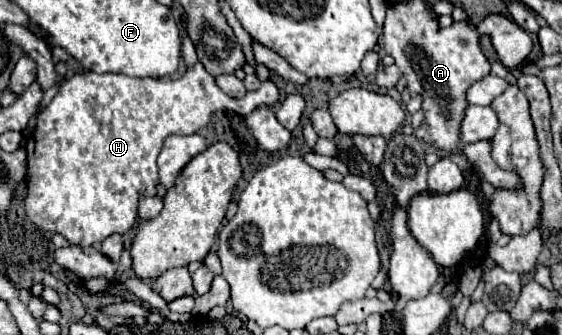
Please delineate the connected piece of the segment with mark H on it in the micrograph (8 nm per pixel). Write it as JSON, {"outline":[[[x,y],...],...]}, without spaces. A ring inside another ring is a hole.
{"outline":[[[198,61],[194,63],[192,67],[186,69],[186,73],[180,77],[180,79],[168,79],[168,81],[158,81],[158,79],[136,79],[136,77],[128,77],[128,75],[122,75],[122,73],[106,73],[106,75],[100,75],[100,73],[94,73],[94,71],[86,71],[86,73],[76,73],[72,75],[70,79],[66,79],[66,83],[60,85],[56,97],[52,99],[52,103],[38,115],[38,121],[36,121],[36,129],[32,131],[32,137],[26,141],[26,153],[28,153],[28,177],[26,177],[26,183],[28,183],[28,197],[26,197],[26,215],[44,231],[52,231],[52,233],[60,233],[70,245],[78,245],[78,247],[100,247],[100,243],[114,235],[114,233],[126,233],[132,229],[132,225],[136,223],[136,217],[138,217],[138,201],[142,195],[156,195],[156,183],[158,183],[158,167],[156,167],[156,157],[162,149],[162,143],[168,135],[174,135],[174,133],[180,133],[180,135],[192,135],[192,133],[198,133],[202,127],[208,125],[210,117],[214,111],[222,111],[222,109],[228,109],[228,111],[234,111],[242,117],[246,117],[250,111],[254,111],[256,107],[260,105],[266,105],[266,107],[274,107],[276,103],[280,101],[280,91],[278,87],[272,83],[272,81],[266,81],[262,83],[262,87],[258,91],[250,91],[246,97],[242,99],[234,99],[234,97],[228,97],[226,93],[222,93],[218,89],[218,85],[214,83],[214,77],[204,69],[204,65]]]}

